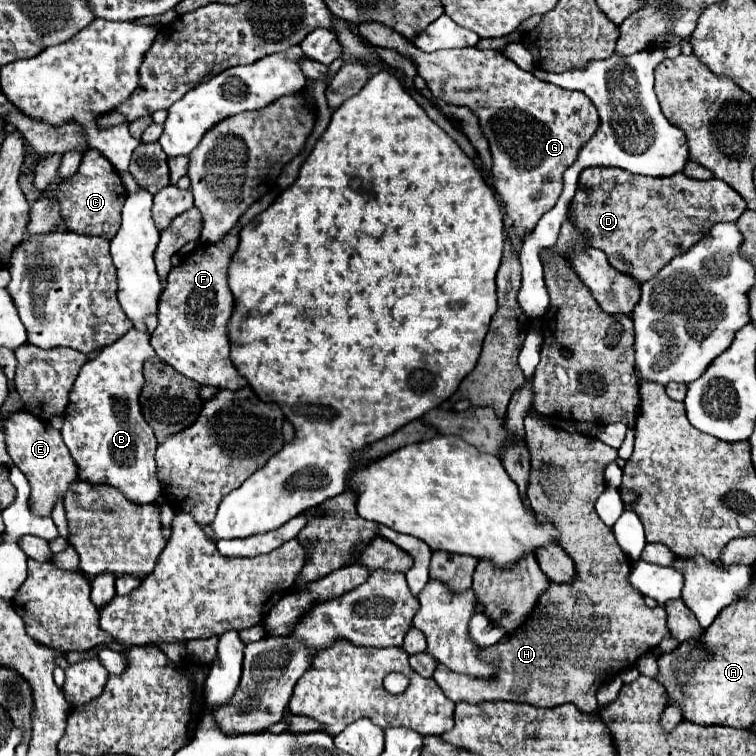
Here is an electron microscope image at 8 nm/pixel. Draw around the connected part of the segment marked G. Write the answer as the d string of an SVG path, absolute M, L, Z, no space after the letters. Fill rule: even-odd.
M370 22L368 26L358 26L358 34L372 46L392 48L412 58L436 100L468 106L478 114L494 158L494 190L516 234L528 234L536 222L552 210L562 192L566 166L578 158L584 142L596 132L600 122L596 106L582 92L570 92L538 80L498 50L454 48L428 54L412 46L402 34L396 34L396 30Z

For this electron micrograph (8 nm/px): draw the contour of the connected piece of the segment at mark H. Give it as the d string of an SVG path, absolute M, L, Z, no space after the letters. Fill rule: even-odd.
M530 414L524 418L526 426L526 444L530 450L530 484L528 484L528 502L532 512L540 522L552 522L560 530L560 542L574 558L574 570L576 576L570 584L556 584L550 582L550 586L540 594L530 618L508 638L500 640L500 644L484 648L482 658L486 662L500 660L498 672L494 678L472 678L464 674L452 674L452 670L438 664L434 672L434 680L442 688L442 692L452 702L484 702L484 700L512 700L512 702L526 702L540 708L554 708L560 704L574 704L582 712L596 712L596 692L610 678L610 674L618 674L620 670L634 666L634 662L656 648L664 636L668 636L666 626L666 612L662 606L648 608L644 604L644 596L628 584L628 572L630 572L630 560L618 546L612 530L598 518L594 510L594 502L598 496L606 490L604 480L604 466L610 462L616 462L618 450L610 448L608 444L588 438L582 434L570 434L566 430L554 428L546 422L540 422L540 418L530 418Z

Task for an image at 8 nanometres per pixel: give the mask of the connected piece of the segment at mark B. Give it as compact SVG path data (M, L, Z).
M128 330L82 366L64 410L62 438L74 462L94 464L94 484L114 486L134 504L154 504L160 496L154 462L158 442L140 410L142 364L152 356L156 352L150 344L150 332Z

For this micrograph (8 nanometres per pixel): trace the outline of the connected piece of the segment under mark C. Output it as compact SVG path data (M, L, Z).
M88 148L78 172L70 180L62 182L58 190L54 190L62 222L68 230L86 236L102 236L106 240L112 240L120 228L120 212L126 196L128 192L124 190L120 174L106 160L106 156L94 148Z

